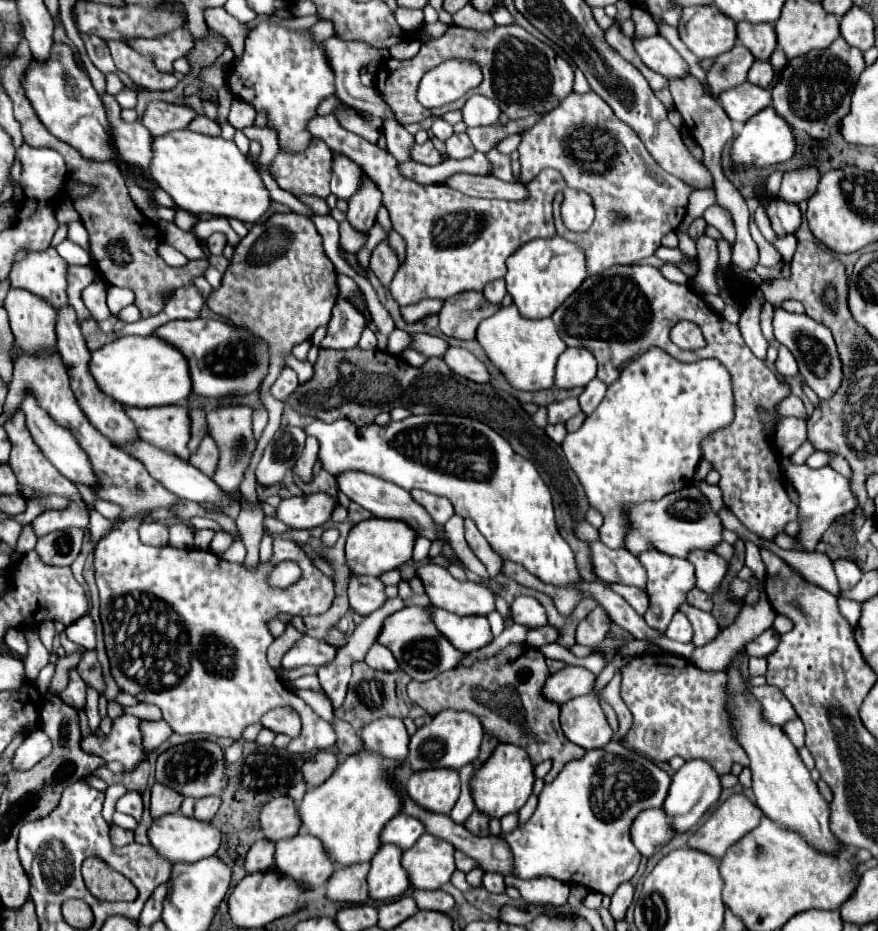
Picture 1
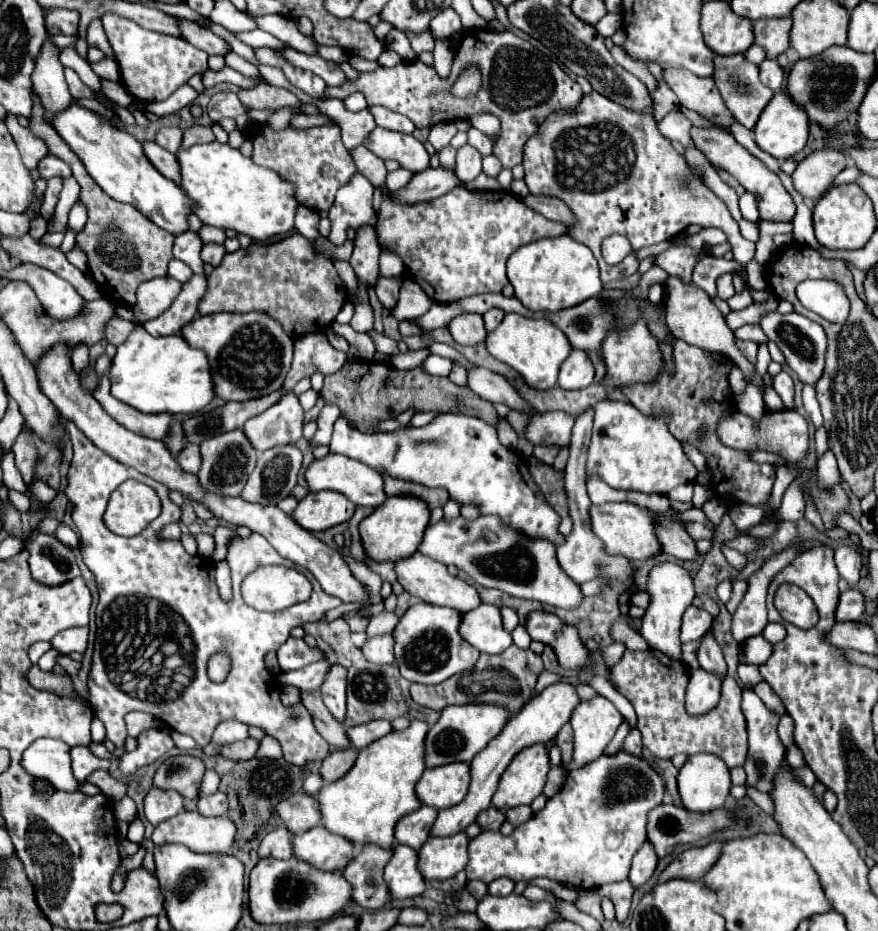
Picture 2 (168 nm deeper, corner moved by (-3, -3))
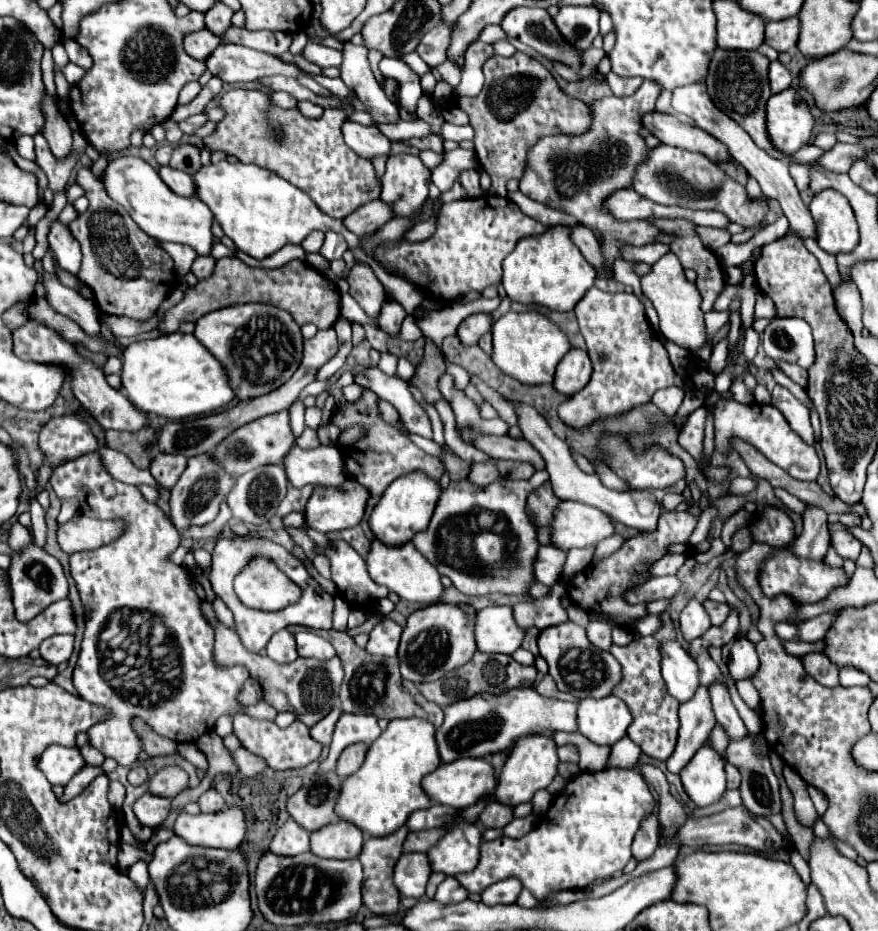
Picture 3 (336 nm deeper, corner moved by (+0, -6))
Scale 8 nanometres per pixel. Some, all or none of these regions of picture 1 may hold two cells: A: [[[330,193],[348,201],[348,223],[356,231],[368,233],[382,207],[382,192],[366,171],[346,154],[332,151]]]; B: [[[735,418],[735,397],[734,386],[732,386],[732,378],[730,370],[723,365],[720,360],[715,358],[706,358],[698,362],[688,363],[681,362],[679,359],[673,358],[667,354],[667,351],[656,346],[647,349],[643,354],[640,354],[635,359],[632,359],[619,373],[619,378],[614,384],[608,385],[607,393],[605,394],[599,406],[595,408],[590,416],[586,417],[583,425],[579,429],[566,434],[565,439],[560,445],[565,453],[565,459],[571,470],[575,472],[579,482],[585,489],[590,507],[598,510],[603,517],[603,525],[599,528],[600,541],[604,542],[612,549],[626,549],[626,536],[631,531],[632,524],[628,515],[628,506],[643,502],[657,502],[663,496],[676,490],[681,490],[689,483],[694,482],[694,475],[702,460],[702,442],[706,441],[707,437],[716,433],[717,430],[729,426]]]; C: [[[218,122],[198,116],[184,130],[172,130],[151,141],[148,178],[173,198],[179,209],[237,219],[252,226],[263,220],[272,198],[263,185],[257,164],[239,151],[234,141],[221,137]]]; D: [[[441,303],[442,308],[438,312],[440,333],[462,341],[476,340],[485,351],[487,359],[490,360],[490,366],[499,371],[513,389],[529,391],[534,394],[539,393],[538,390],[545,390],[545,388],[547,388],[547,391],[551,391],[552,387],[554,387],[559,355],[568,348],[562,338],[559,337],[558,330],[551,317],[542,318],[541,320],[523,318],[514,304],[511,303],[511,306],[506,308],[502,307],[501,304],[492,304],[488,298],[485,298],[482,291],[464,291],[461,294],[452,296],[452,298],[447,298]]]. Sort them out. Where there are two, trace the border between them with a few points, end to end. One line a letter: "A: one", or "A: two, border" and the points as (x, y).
A: two, border (360, 169), (358, 187), (348, 200)
B: one
C: two, border (187, 128), (204, 135), (219, 137)
D: two, border (502, 307), (486, 317), (478, 325), (475, 333), (476, 339)

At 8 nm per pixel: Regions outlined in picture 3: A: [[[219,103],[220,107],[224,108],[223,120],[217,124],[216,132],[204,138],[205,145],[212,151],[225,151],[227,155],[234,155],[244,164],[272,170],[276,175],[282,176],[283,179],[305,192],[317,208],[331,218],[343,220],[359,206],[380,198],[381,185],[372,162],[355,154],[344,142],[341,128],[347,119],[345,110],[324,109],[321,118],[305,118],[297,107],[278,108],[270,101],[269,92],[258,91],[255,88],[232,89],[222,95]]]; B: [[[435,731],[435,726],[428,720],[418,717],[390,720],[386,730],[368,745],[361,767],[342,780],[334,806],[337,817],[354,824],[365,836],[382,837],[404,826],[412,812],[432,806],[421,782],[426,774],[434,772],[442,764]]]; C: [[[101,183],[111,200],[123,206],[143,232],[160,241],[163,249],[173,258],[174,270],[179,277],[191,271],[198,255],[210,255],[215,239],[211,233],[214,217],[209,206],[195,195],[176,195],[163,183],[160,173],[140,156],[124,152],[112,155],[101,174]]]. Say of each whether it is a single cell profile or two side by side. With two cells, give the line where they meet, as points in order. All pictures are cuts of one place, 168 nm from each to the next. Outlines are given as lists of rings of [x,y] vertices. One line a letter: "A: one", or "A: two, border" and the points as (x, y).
A: one
B: one
C: two, border (161, 244), (164, 241), (184, 243), (190, 245), (198, 254)

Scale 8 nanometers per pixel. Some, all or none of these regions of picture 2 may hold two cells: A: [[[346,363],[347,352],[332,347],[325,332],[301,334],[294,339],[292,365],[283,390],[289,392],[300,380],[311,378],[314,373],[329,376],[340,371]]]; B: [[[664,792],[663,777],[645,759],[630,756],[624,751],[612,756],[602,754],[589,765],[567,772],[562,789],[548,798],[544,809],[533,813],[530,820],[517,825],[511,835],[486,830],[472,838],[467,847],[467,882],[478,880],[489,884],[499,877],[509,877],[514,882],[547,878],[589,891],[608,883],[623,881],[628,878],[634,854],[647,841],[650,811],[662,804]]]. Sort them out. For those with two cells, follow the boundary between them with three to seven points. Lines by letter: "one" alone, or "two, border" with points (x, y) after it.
A: one
B: one

